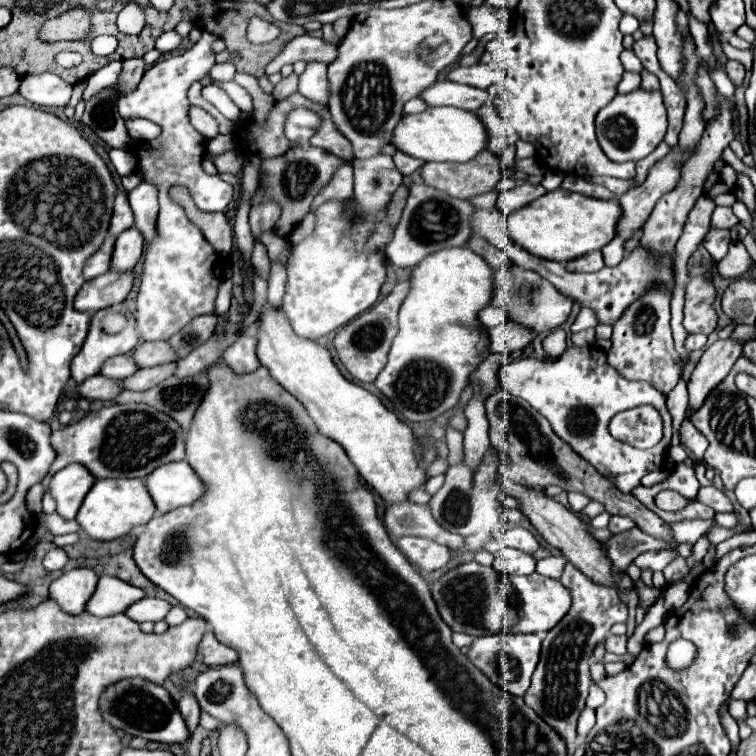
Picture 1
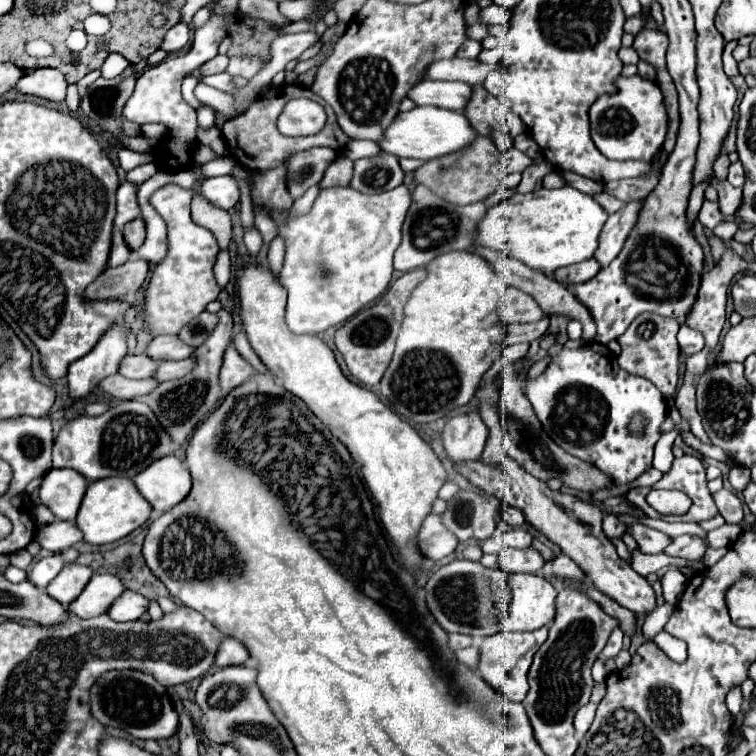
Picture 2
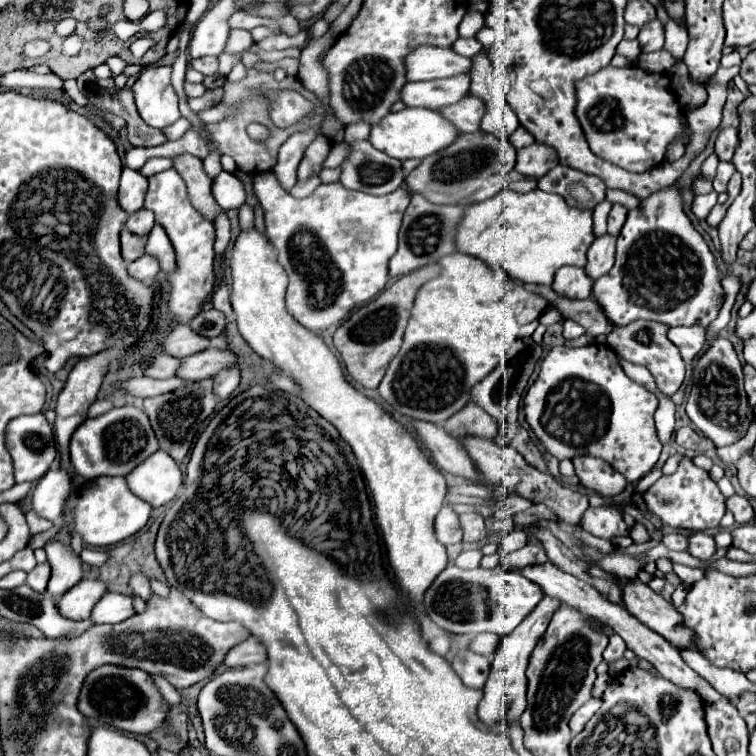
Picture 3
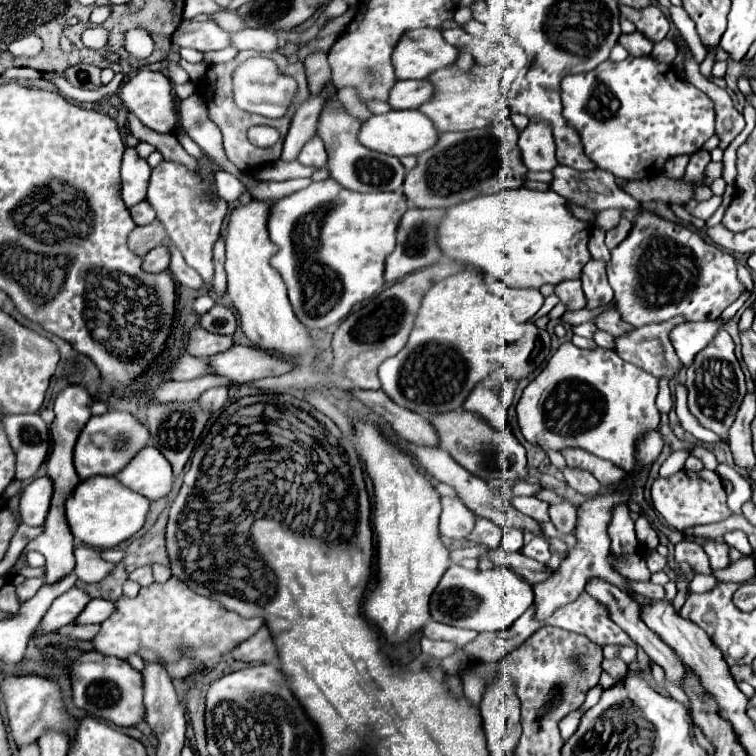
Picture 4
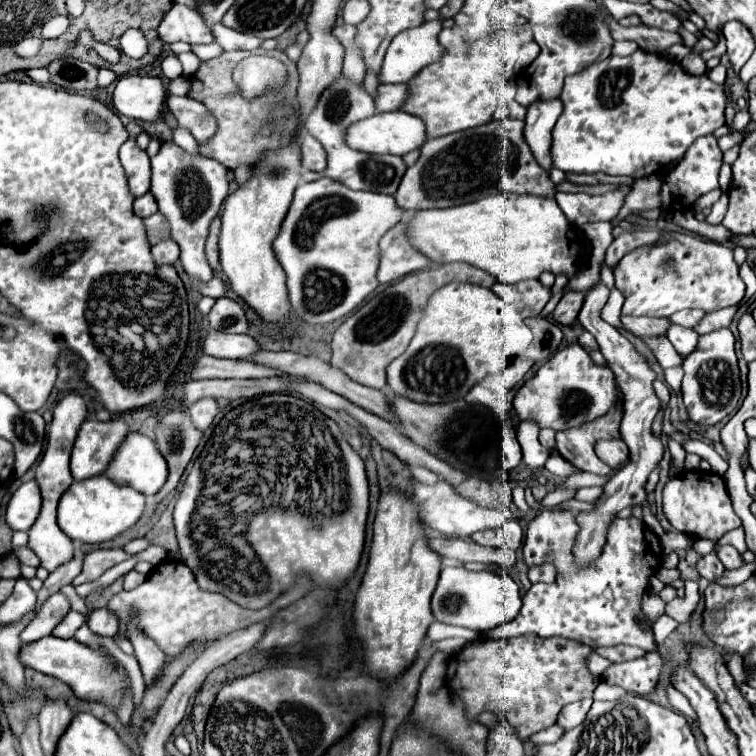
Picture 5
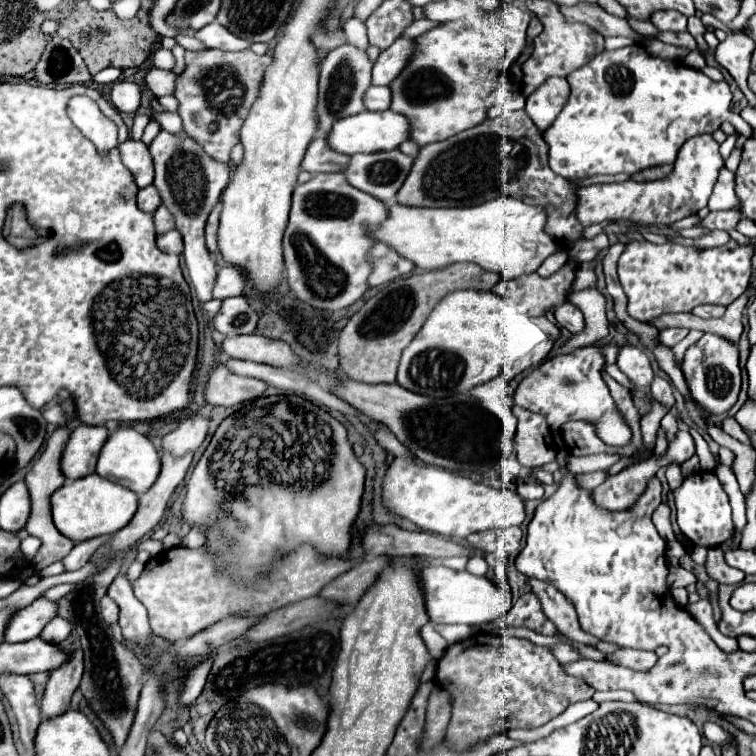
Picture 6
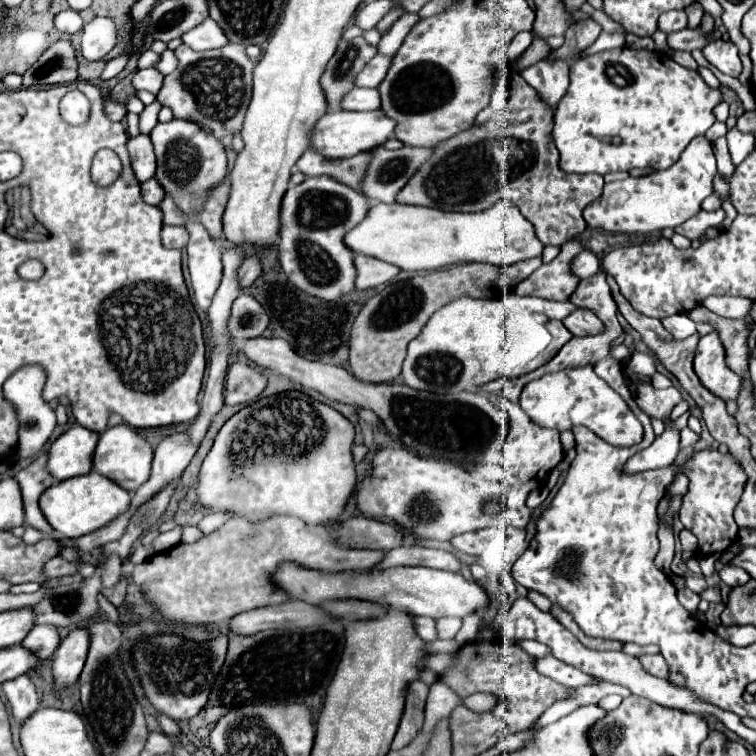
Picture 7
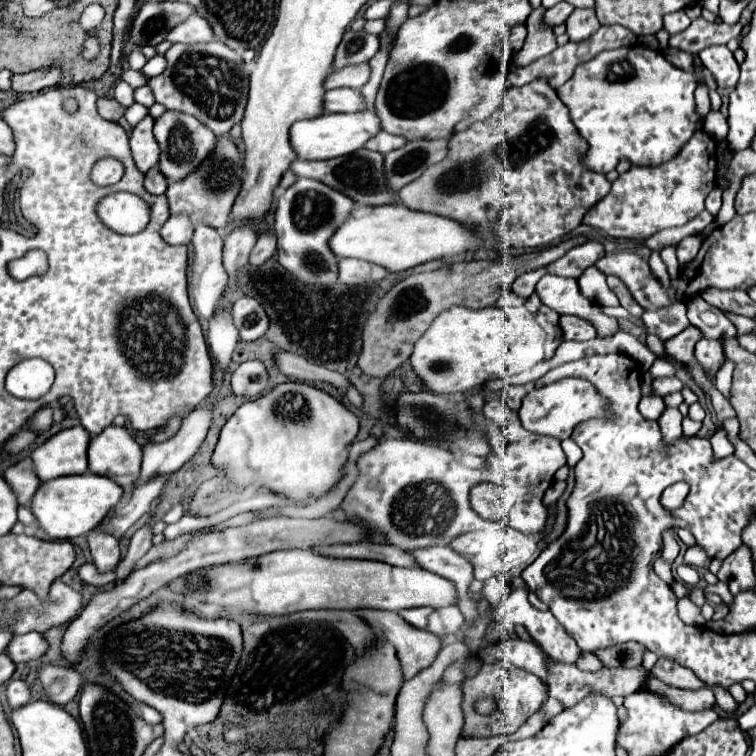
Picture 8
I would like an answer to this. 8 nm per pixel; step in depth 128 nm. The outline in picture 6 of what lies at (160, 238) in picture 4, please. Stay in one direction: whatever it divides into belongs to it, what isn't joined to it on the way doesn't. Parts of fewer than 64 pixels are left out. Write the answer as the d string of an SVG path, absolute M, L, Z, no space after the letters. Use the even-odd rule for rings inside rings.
M162 204L156 212L154 212L154 226L156 226L156 234L166 234L168 230L174 228L174 218L170 216L170 212L166 210L166 206Z

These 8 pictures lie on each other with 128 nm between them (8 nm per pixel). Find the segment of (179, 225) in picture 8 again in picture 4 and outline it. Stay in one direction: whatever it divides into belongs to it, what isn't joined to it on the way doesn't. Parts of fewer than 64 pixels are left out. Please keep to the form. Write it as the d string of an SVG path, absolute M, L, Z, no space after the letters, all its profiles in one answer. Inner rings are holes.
M158 246L158 248L150 250L150 252L144 256L142 270L144 270L144 272L150 272L150 274L158 274L158 272L168 270L168 264L170 264L170 252L168 252L168 248Z

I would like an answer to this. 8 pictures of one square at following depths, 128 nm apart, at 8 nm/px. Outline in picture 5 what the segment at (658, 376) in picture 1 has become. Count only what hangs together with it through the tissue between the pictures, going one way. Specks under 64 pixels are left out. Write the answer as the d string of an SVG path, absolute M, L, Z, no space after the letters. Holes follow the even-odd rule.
M682 310L682 312L676 312L670 322L672 324L680 324L680 326L696 326L700 324L700 320L704 318L704 312L698 312L698 310Z

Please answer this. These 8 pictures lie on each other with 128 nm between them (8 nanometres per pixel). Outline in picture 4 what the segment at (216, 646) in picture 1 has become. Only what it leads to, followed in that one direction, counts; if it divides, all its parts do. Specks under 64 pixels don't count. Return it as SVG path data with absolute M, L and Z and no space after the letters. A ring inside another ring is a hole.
M262 626L250 640L246 640L238 648L234 648L230 656L240 662L274 662L276 648L274 648L268 628Z

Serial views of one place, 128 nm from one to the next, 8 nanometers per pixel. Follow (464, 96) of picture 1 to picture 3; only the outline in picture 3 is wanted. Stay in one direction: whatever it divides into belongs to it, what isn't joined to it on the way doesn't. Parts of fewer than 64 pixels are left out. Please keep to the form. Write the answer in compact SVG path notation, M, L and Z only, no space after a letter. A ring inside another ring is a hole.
M454 76L432 82L408 82L402 88L402 100L406 106L422 106L438 110L462 100L468 94L470 76Z

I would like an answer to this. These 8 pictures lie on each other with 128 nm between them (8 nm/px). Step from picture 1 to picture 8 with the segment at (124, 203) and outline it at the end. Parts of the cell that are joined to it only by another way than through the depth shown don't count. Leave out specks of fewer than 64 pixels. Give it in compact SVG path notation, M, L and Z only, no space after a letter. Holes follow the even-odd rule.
M146 116L130 134L130 148L134 162L138 170L144 174L158 164L158 156L160 156L160 148L158 142L154 140L152 126L154 126L154 118Z

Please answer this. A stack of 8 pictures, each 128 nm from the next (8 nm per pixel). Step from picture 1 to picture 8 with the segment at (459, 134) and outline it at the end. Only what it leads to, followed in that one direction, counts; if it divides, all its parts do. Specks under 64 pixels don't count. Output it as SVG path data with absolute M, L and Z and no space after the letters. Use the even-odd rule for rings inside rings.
M362 110L354 114L322 114L312 120L294 122L290 130L290 142L296 154L304 160L330 160L330 158L352 154L364 148L364 144L370 138L374 138L380 130L382 130L380 118L376 112L370 112L370 110Z

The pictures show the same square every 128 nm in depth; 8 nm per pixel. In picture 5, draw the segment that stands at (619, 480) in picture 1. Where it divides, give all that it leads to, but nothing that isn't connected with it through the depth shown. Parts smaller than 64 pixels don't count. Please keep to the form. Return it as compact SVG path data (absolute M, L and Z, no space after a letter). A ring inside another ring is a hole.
M574 342L558 350L542 368L538 368L534 378L524 382L524 386L516 392L514 410L520 420L532 420L540 428L560 432L566 428L578 428L608 414L616 404L620 404L620 400L622 390L612 368L608 364L594 364L588 352ZM618 438L598 440L594 448L596 448L596 456L602 462L606 462L608 466L612 466L612 468L616 468L616 466L620 466L620 464L626 462L626 456L628 456L626 444L622 440L618 440Z

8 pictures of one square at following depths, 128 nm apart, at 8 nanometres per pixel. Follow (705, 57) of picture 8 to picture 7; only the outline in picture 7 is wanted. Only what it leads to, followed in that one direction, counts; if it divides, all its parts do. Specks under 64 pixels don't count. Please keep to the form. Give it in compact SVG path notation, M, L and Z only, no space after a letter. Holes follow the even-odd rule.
M720 38L720 40L714 40L708 46L704 46L704 56L708 58L708 62L712 66L716 66L720 72L724 72L728 76L736 78L742 72L742 60L740 60L738 48L728 38Z

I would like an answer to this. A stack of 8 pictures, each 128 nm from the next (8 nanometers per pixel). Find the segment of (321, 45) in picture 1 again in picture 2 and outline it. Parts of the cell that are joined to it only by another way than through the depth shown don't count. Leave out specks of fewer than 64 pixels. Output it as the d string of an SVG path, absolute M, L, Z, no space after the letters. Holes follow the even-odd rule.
M300 32L300 34L282 34L272 42L272 60L254 76L248 86L240 88L240 94L236 96L236 108L238 114L242 114L246 110L246 102L252 102L258 98L258 90L262 86L271 84L272 78L284 70L284 66L290 60L296 60L304 50L308 50L310 46L314 46L320 40L320 36L316 32Z

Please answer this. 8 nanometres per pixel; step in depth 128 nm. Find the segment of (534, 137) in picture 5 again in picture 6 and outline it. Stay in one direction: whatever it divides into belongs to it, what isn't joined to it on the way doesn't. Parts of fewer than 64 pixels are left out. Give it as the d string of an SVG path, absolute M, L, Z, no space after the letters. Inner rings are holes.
M564 78L558 80L546 80L542 88L538 88L534 94L526 98L526 114L536 124L540 132L546 132L556 116L562 112L566 100L570 94L570 86Z

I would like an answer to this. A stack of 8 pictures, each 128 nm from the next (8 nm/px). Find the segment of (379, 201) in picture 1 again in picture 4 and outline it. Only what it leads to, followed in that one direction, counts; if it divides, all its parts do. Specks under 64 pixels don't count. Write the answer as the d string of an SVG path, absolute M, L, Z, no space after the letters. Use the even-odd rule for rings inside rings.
M324 108L318 122L318 136L322 136L328 152L328 170L330 176L352 192L394 192L402 188L406 170L398 158L374 152L358 142L360 122L346 114L344 108Z

